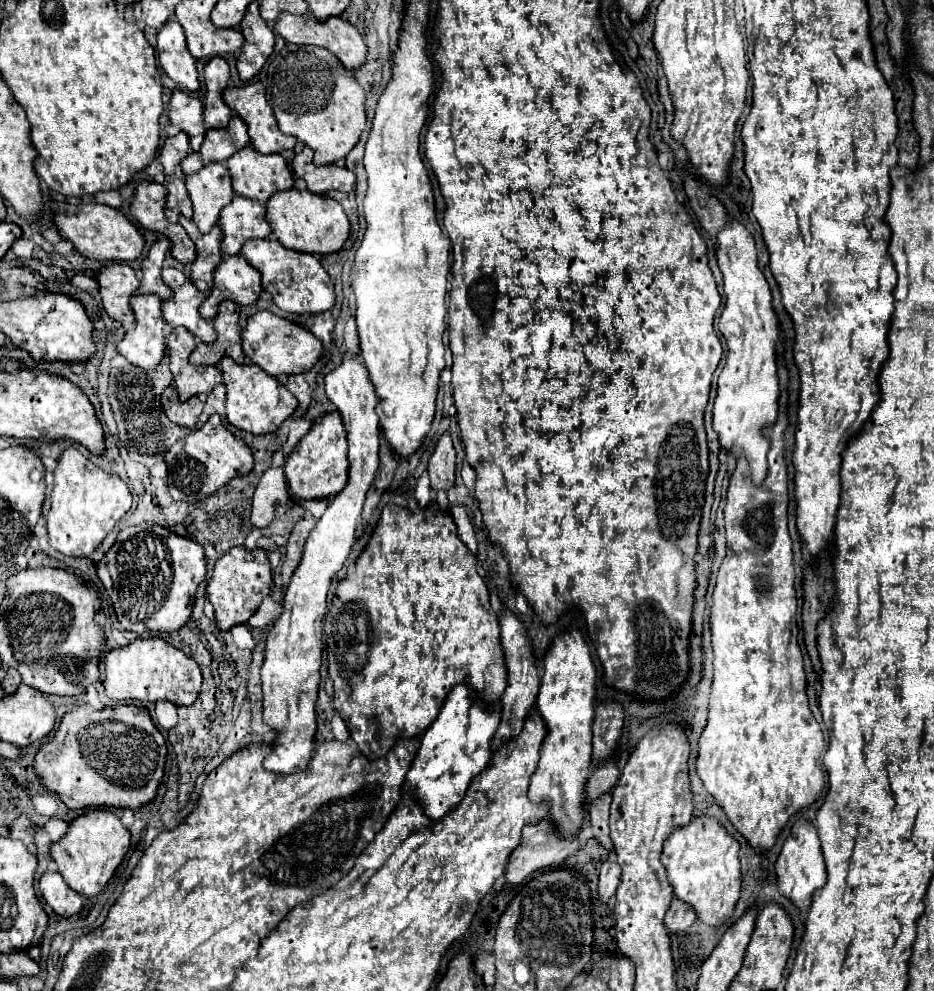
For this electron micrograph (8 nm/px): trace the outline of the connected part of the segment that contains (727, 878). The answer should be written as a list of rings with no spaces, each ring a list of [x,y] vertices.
[[[695,816],[687,826],[675,828],[663,846],[661,862],[667,870],[669,882],[675,896],[691,904],[699,916],[709,926],[723,924],[735,908],[741,890],[739,872],[739,842],[729,836],[723,824],[713,816]]]

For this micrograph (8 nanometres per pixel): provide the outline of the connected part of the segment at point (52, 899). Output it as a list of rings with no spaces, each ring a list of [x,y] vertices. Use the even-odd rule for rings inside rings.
[[[47,870],[39,880],[39,892],[45,898],[45,902],[53,908],[55,914],[61,918],[71,918],[77,914],[83,906],[81,894],[77,894],[73,888],[69,888],[63,880],[63,876],[55,870]]]

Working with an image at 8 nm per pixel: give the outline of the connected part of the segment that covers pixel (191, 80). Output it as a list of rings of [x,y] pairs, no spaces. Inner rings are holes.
[[[169,20],[157,34],[157,54],[163,72],[177,82],[181,88],[195,92],[199,90],[199,76],[195,68],[195,58],[187,50],[183,28],[177,20]]]

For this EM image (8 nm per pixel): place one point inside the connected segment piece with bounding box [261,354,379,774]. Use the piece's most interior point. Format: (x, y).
(290, 673)

